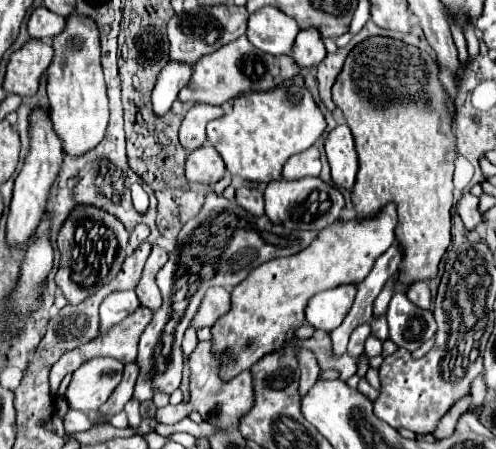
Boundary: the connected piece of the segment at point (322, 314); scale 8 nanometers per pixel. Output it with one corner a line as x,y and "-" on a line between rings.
343,284
327,292
319,292
305,308
307,324
325,332
333,332
351,310
355,292
357,290
353,284

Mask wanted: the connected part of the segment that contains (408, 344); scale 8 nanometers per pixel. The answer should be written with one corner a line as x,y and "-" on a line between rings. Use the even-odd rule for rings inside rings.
397,290
387,308
389,338
409,352
417,350
423,342
435,336
437,322
431,310
415,306
403,290

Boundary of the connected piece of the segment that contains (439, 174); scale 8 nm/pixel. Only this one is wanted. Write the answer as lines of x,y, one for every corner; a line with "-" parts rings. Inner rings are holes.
371,36
359,42
347,56
343,70
333,84
333,102
343,110
355,138
359,154
359,174
353,186
353,204
359,218
379,212
387,202
397,204
399,224
397,242
403,246
403,264
399,266
399,284
429,280
437,274
439,262
451,242
451,208
453,208
453,158
455,132
451,106
437,78
437,62
423,50
389,36

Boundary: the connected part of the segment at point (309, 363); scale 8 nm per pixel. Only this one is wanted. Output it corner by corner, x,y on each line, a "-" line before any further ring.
307,350
299,352
299,362
301,362
301,386
299,386
299,390
301,390
301,396
305,396
319,378
319,366
317,366
315,356

